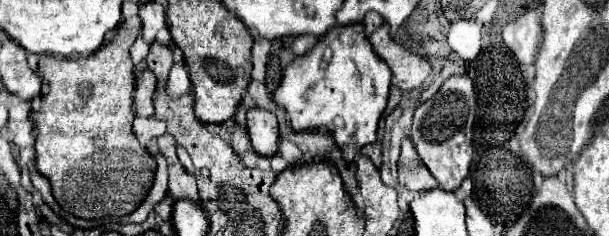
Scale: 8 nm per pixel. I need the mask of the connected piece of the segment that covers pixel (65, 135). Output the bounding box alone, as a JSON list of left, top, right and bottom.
[32,17,156,219]

